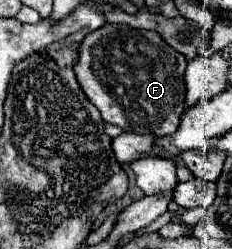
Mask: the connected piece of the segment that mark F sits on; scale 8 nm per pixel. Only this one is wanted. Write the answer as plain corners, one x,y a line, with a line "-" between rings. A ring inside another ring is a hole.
105,24
95,32
89,32
81,42
79,62
75,64
75,76
93,102
93,106
101,112
101,118
109,124
119,126
123,132
135,134
155,134
155,136
169,136
177,130
181,122
181,114
185,112
185,66
187,60
173,48
169,48
157,32
149,30
135,30
127,24

